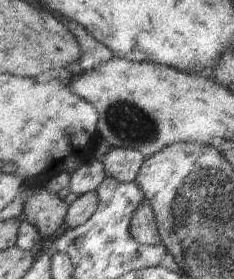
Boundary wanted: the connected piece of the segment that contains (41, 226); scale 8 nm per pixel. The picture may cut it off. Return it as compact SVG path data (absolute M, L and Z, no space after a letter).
M41 188L24 203L22 214L42 236L53 236L66 222L69 207L57 193Z

